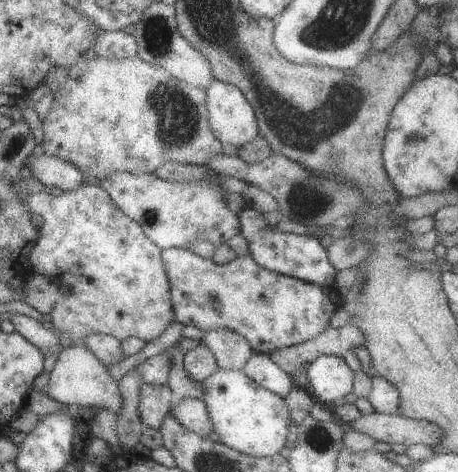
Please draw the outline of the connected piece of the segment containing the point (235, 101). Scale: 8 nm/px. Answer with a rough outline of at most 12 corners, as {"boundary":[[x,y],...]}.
{"boundary":[[213,79],[203,90],[207,124],[223,146],[258,135],[237,87]]}

